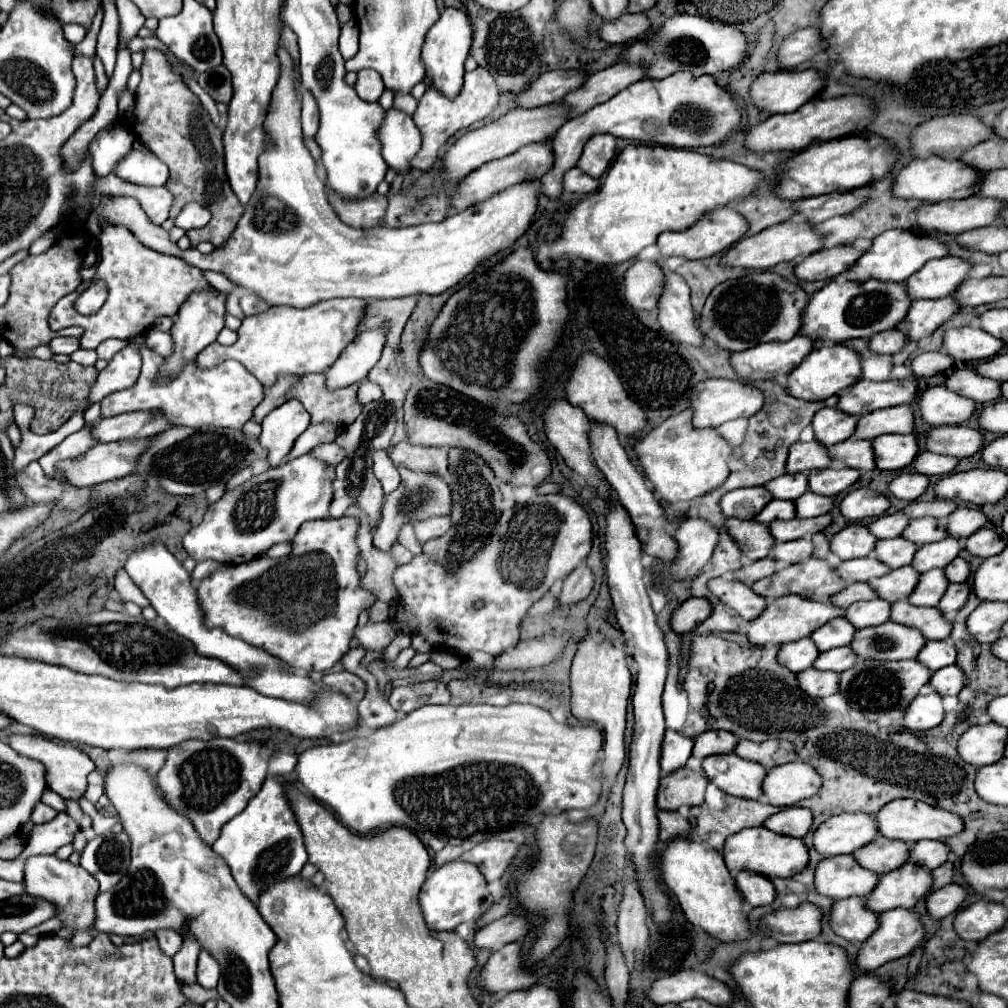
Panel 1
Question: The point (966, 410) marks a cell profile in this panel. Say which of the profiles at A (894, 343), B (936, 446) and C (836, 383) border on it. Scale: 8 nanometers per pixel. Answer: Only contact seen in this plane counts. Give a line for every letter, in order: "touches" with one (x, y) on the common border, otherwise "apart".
A: apart
B: touches (947, 424)
C: apart

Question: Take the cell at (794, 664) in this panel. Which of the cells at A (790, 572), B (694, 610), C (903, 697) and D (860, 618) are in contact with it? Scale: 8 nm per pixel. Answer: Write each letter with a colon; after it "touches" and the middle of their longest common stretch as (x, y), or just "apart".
A: apart
B: apart
C: apart
D: apart

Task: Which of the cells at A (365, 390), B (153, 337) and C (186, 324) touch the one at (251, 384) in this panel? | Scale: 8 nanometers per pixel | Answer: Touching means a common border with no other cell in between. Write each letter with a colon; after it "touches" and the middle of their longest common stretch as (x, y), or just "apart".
A: apart
B: touches (152, 350)
C: touches (169, 378)

